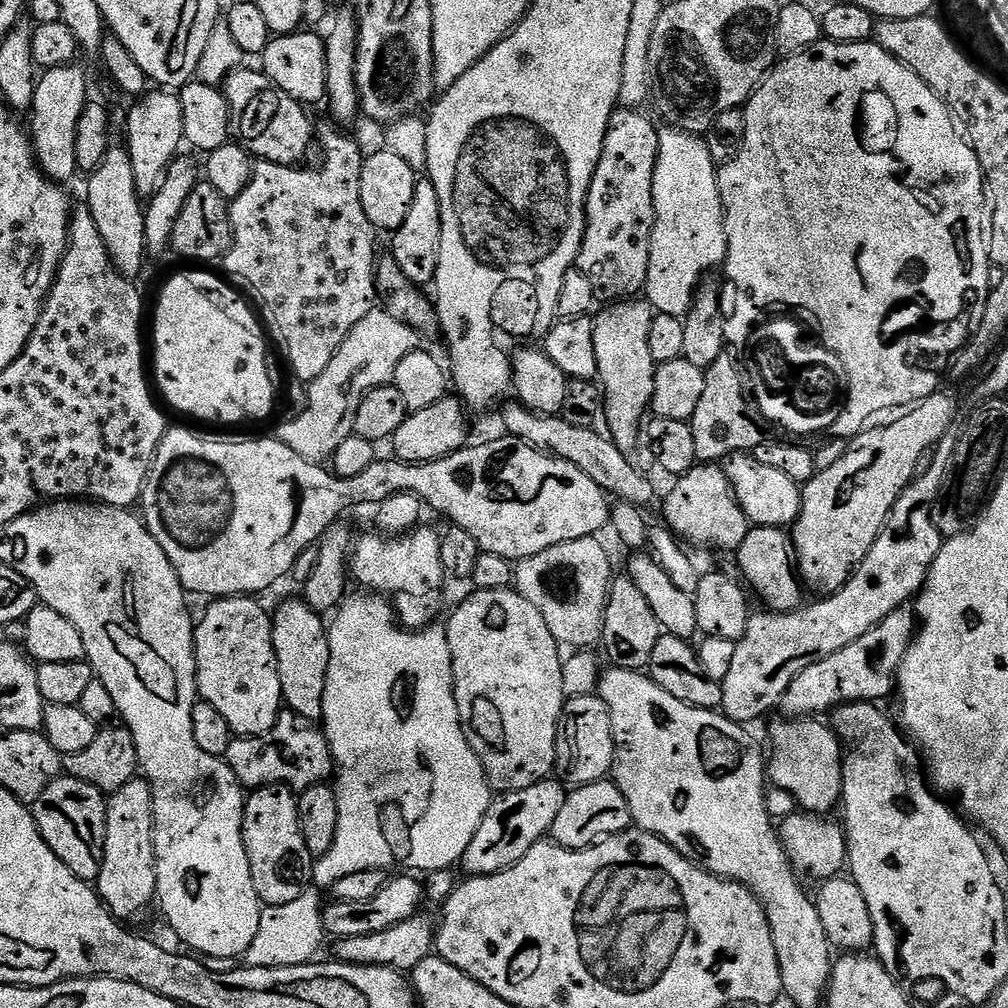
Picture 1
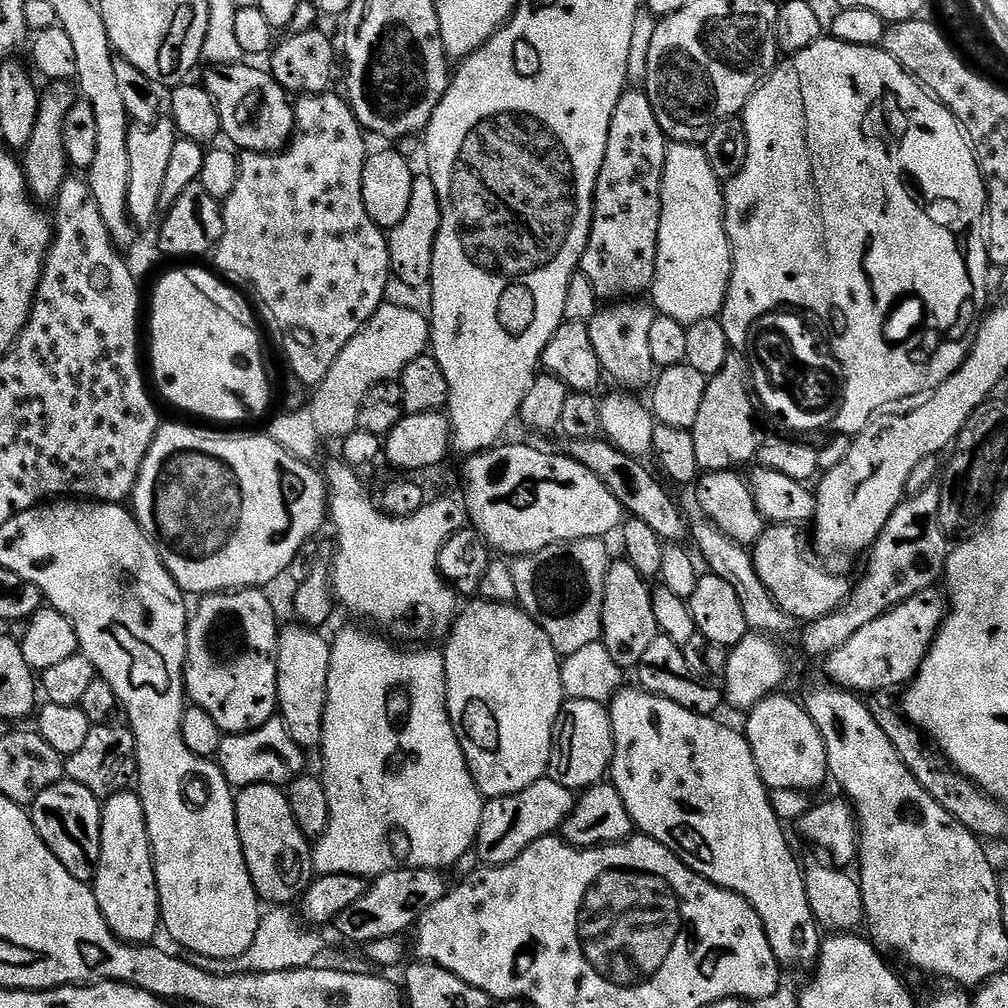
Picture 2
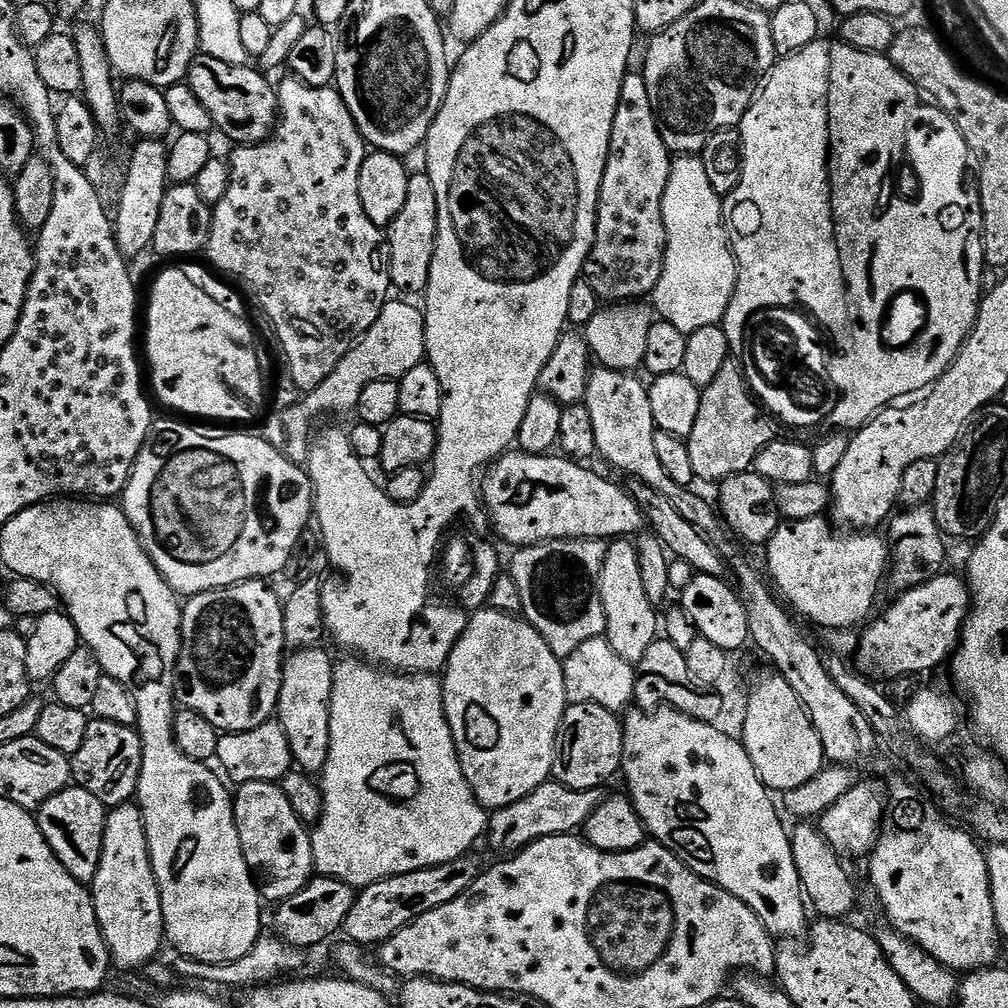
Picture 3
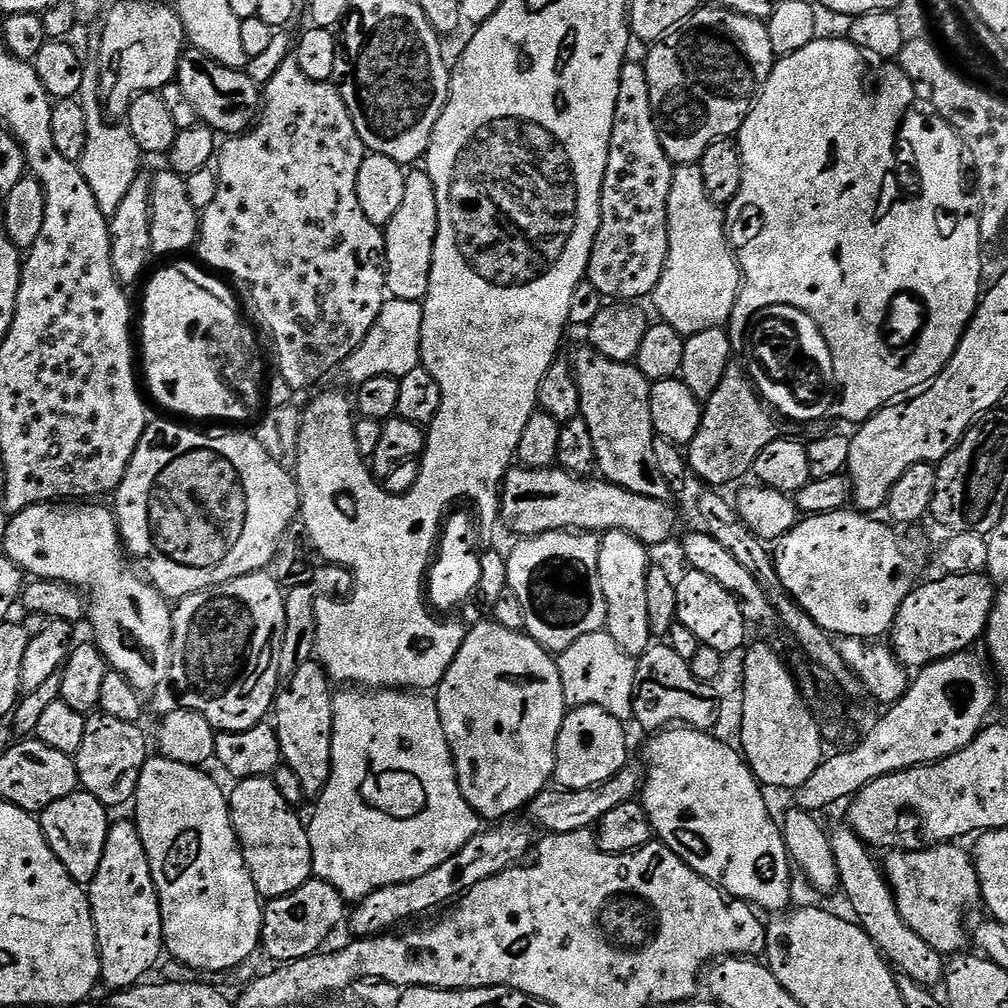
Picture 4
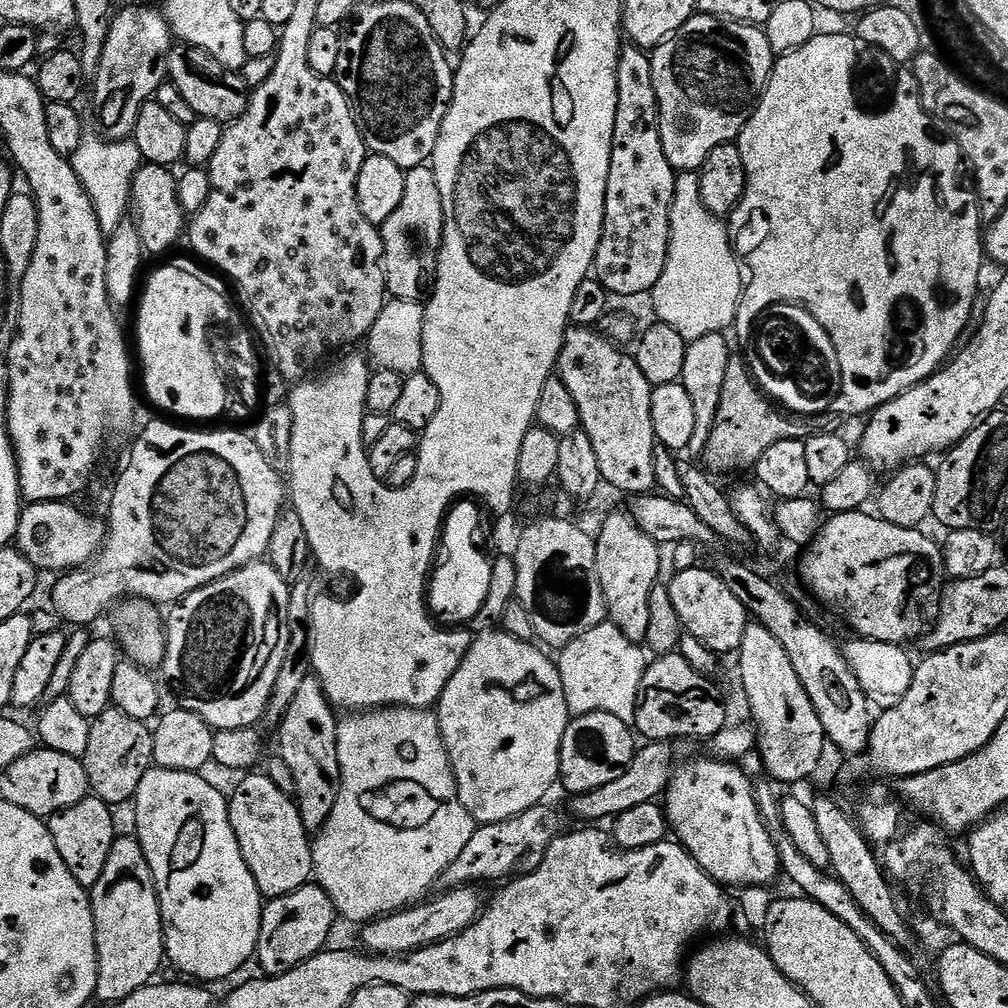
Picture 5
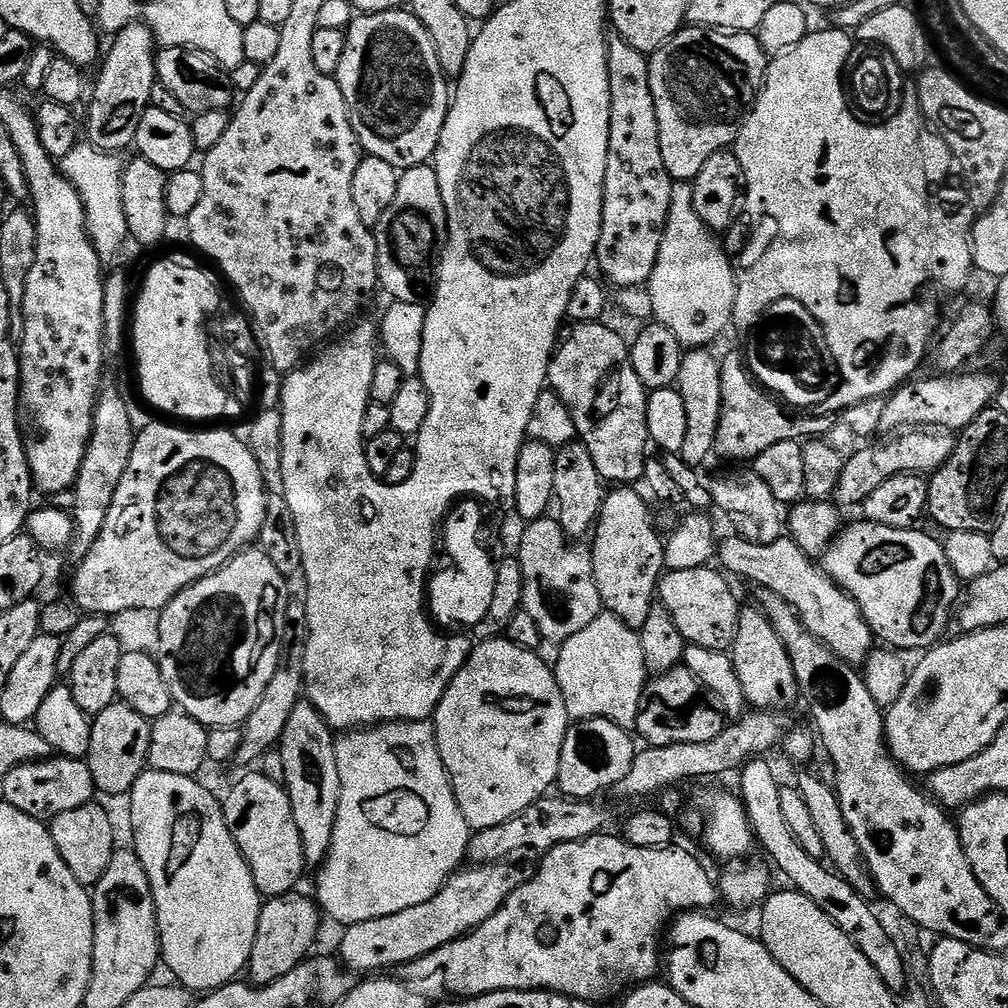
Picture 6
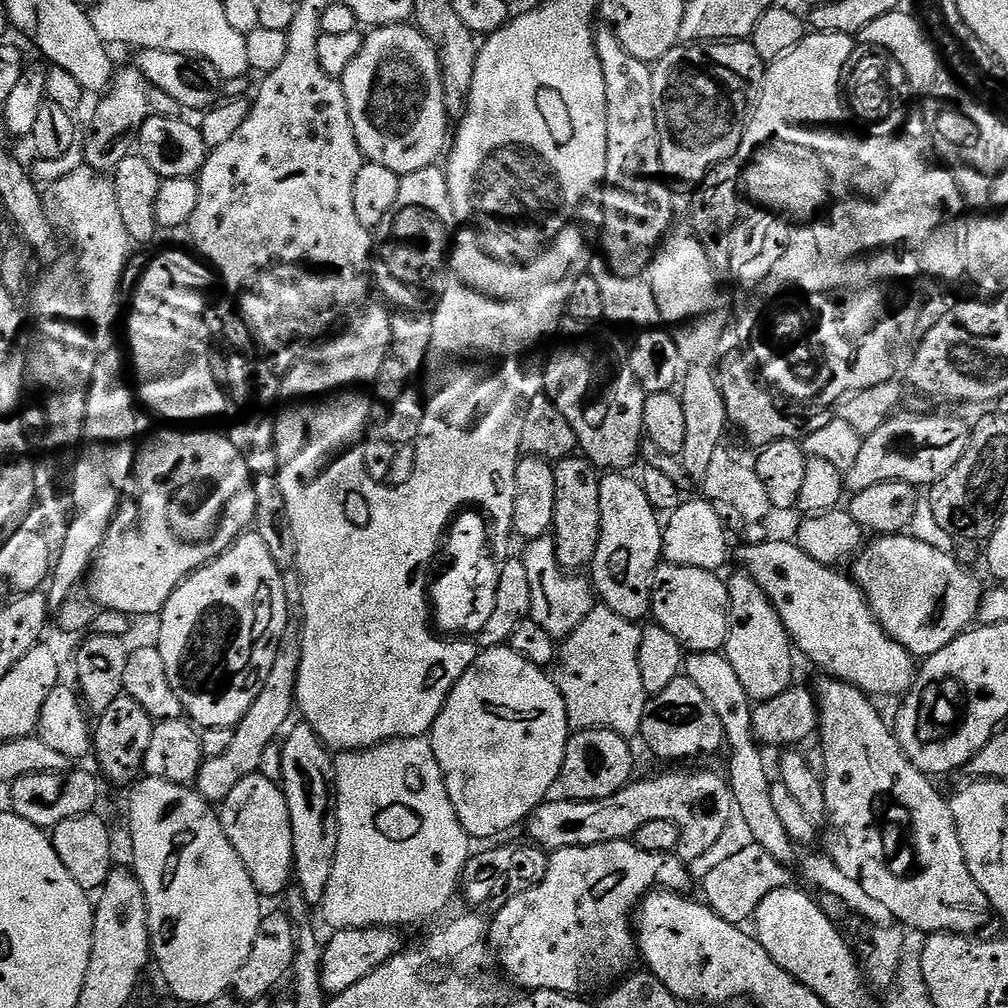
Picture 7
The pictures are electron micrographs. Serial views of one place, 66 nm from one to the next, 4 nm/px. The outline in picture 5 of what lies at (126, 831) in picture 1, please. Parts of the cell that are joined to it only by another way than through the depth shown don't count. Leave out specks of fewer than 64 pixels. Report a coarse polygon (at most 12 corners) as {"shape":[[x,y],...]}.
{"shape":[[117,835],[90,889],[95,999],[111,1006],[166,964],[156,883]]}

